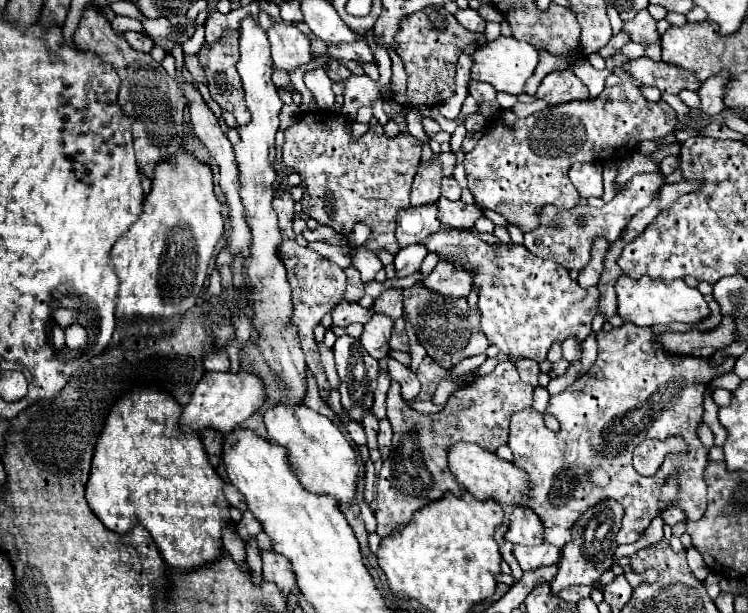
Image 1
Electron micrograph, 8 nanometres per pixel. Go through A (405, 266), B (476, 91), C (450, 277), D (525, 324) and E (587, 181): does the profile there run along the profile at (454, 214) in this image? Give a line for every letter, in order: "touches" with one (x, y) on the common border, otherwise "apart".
A: apart
B: apart
C: apart
D: touches (455, 227)
E: apart

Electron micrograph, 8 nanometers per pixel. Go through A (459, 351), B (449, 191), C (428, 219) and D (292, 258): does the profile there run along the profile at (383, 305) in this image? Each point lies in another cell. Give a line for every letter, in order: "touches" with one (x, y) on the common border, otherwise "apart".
A: touches (402, 302)
B: apart
C: apart
D: apart

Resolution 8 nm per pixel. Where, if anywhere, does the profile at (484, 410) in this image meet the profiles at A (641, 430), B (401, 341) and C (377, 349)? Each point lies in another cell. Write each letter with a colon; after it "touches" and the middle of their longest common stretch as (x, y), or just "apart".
A: touches (510, 420)
B: apart
C: apart

